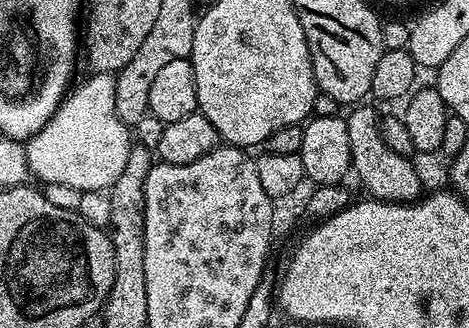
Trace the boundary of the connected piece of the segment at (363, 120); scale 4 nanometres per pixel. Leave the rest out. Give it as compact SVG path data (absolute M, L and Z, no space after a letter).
M357 106L352 109L353 113L347 116L347 135L351 137L351 158L353 159L352 171L357 172L357 176L361 179L361 184L366 188L368 195L375 200L387 200L390 204L408 204L422 195L421 176L417 173L417 168L412 163L410 157L403 154L395 154L395 150L391 150L391 146L387 146L383 142L382 117L377 117L377 112L373 108L361 108L365 106Z

